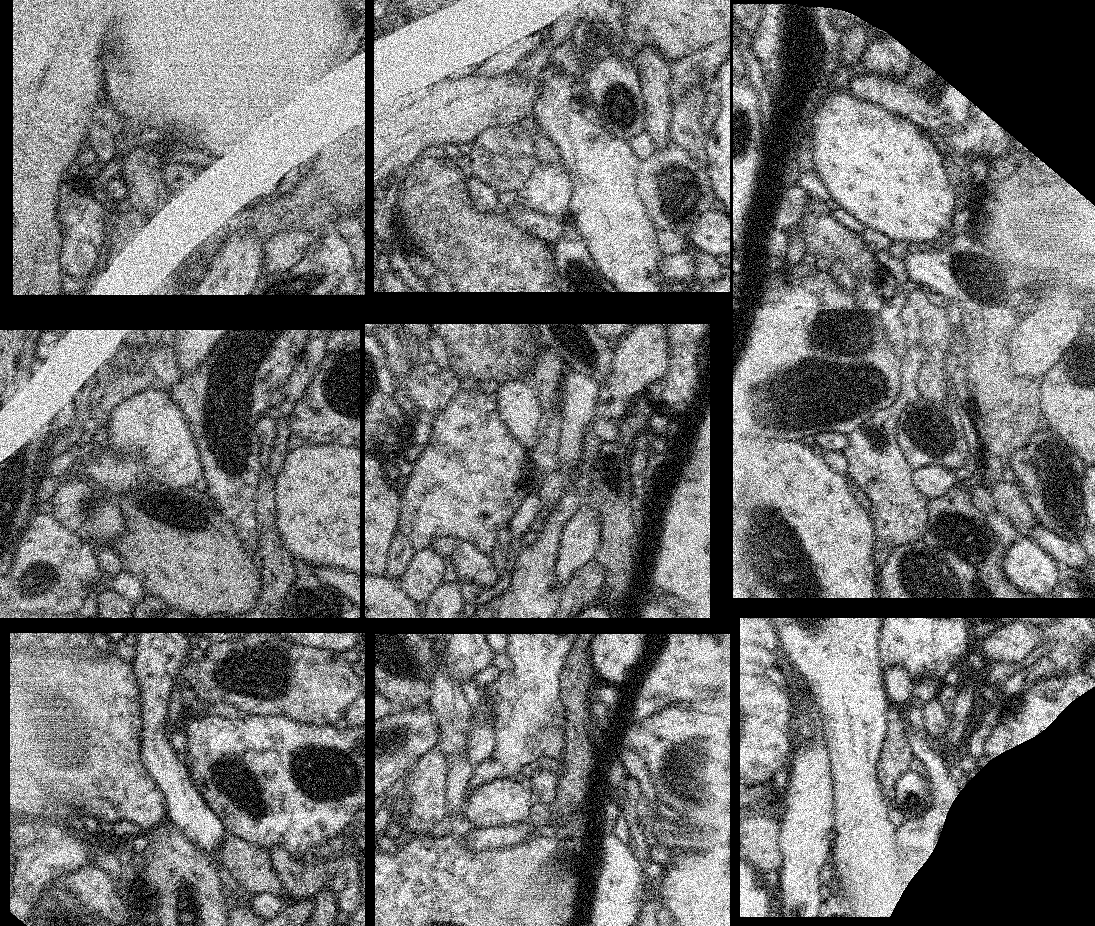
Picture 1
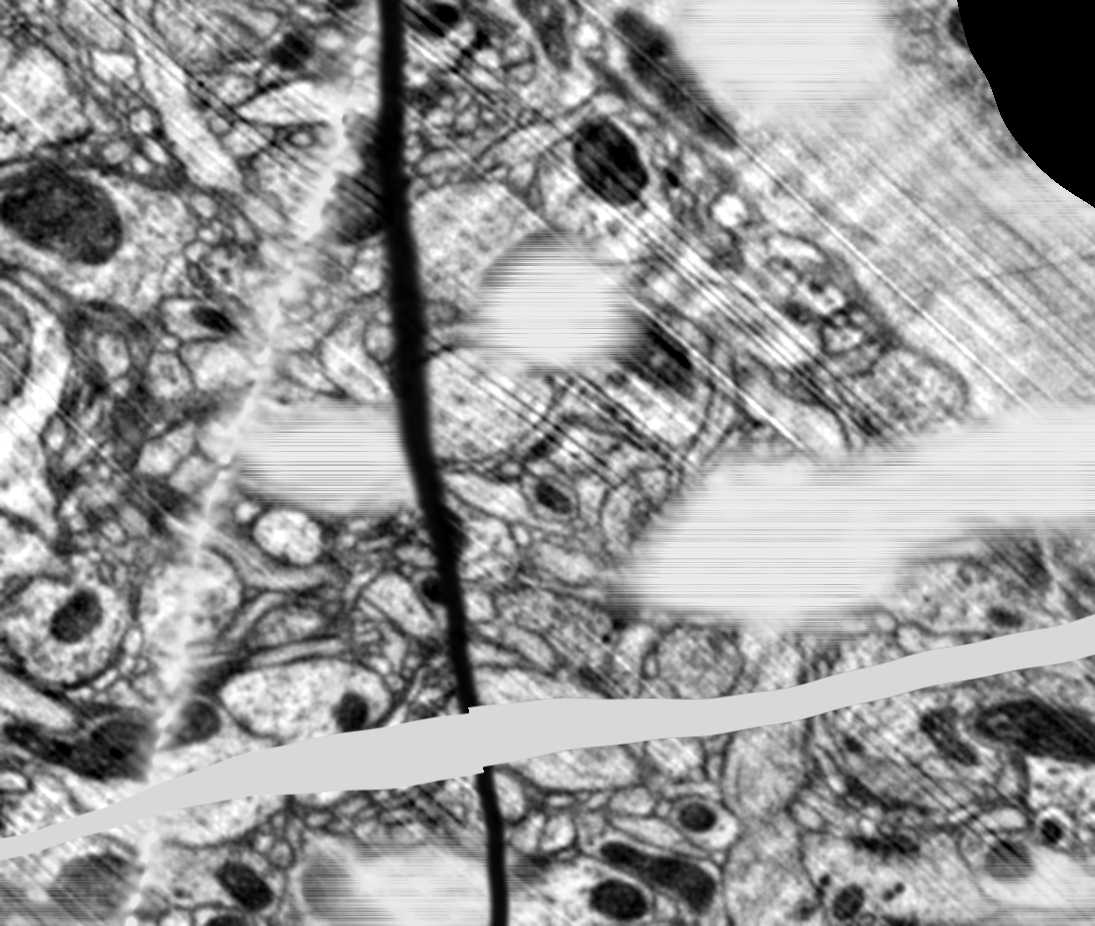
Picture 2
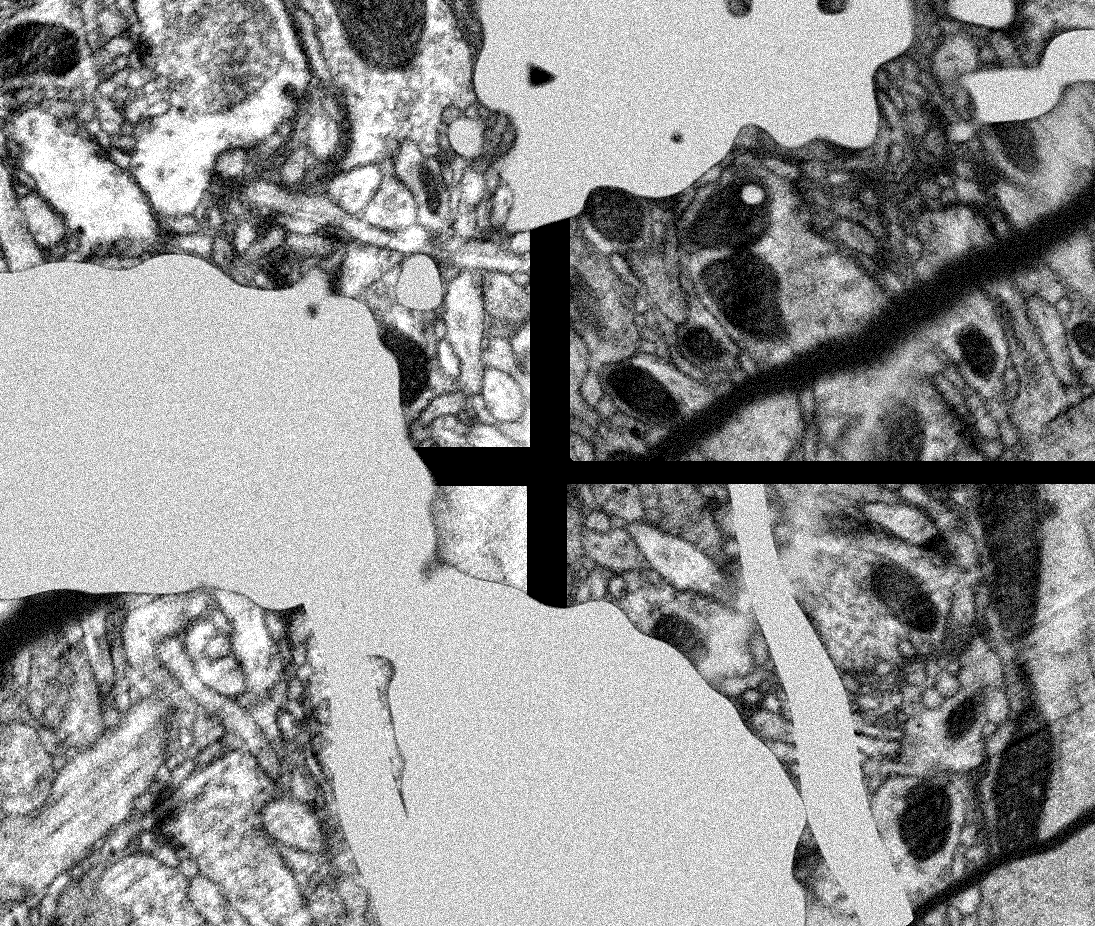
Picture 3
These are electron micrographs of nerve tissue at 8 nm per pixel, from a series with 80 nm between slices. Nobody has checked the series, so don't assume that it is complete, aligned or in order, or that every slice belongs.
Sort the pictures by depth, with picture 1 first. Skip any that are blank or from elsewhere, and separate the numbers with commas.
1, 3, 2

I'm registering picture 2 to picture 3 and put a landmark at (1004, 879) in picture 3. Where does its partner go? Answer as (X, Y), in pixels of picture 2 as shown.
(754, 168)

